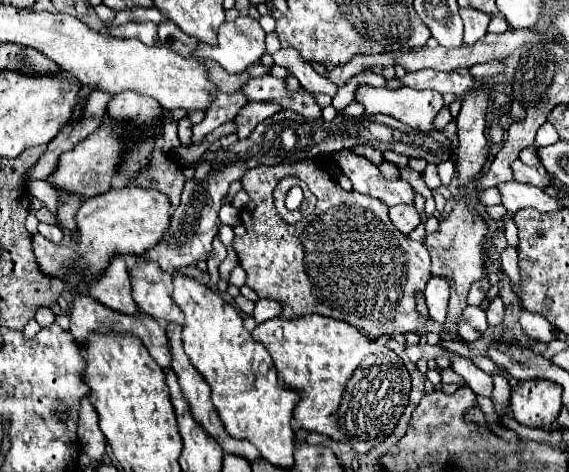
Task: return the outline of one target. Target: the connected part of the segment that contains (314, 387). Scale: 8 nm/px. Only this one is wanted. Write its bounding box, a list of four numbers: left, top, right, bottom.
[252,315,410,453]

